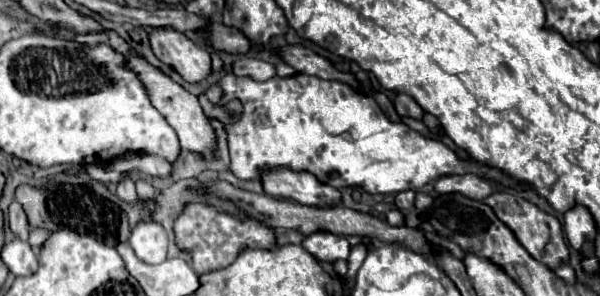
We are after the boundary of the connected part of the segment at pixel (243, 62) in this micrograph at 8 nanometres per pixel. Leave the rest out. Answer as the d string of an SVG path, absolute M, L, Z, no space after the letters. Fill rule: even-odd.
M239 57L237 61L233 61L231 69L237 77L247 75L255 81L267 81L269 77L275 75L275 67L271 63L261 61L261 59L253 59L253 57Z

